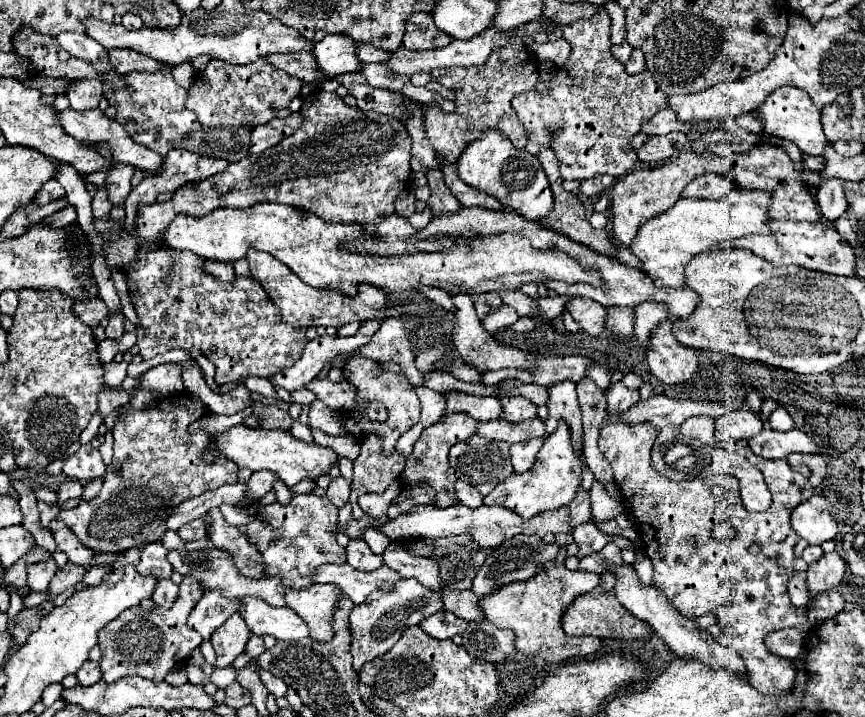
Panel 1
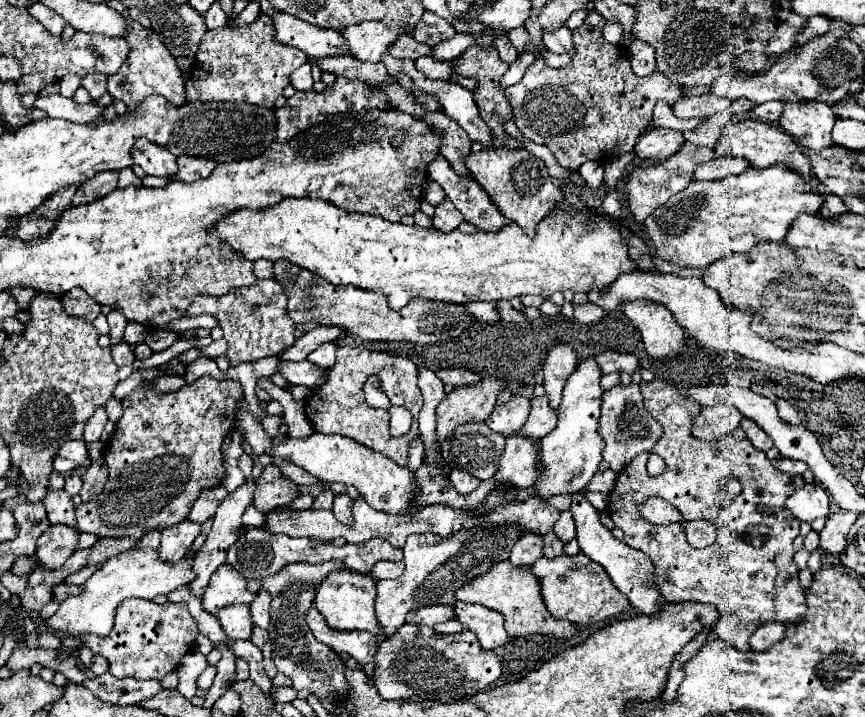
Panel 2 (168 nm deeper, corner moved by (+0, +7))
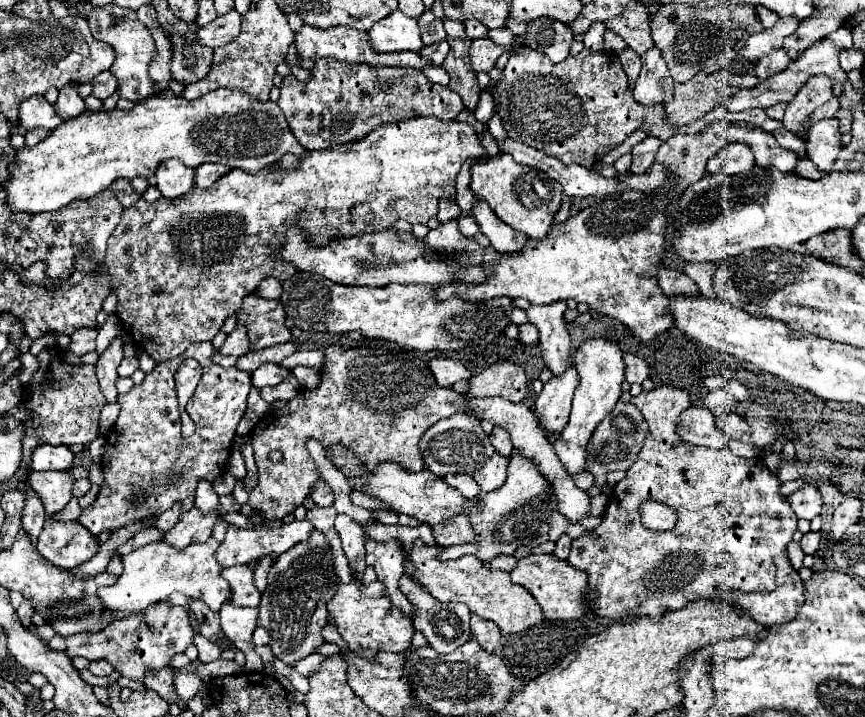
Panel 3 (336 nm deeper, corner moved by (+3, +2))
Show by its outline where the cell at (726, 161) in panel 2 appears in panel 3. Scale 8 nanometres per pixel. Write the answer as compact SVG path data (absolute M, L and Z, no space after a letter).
M733 145L733 147L725 147L725 151L719 151L713 159L709 159L705 171L707 175L713 173L729 173L729 175L737 175L737 173L745 173L755 167L755 159L751 155L751 150L745 145Z

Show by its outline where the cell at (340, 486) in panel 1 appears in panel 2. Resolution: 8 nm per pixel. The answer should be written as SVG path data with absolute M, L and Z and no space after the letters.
M342 494L342 496L334 498L332 512L336 514L336 518L340 522L344 522L346 526L352 526L352 498L348 494Z

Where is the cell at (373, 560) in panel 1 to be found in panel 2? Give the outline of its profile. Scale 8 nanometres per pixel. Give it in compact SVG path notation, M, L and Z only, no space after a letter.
M378 562L372 568L372 574L382 580L382 578L400 578L400 574L404 572L404 562Z

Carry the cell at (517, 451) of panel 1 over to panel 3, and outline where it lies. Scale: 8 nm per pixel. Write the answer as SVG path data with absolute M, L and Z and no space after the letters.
M495 453L489 459L489 463L485 463L485 467L481 467L479 471L473 473L473 479L479 483L483 493L493 491L493 489L497 489L497 487L501 487L505 483L507 463L509 463L509 457Z

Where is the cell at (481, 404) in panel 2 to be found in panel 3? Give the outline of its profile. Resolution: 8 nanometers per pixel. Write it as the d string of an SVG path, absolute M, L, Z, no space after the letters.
M501 361L469 379L469 391L465 393L465 401L477 397L503 397L507 401L517 403L525 397L525 393L527 393L525 371L515 363Z

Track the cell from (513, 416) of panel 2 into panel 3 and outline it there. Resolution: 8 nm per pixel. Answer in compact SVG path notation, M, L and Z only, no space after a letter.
M493 427L493 431L491 431L491 443L493 443L493 447L495 447L497 453L501 453L505 457L511 457L513 443L511 443L511 437L509 437L509 431L507 429Z

